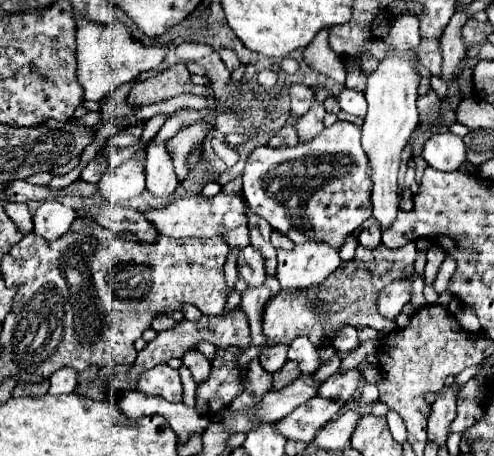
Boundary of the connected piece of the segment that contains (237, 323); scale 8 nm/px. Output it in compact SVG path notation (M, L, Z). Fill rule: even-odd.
M238 307L238 309L234 309L234 311L230 311L230 315L226 315L226 317L202 317L200 321L180 321L174 329L170 329L170 331L162 331L162 333L158 333L158 337L154 339L154 341L150 341L140 353L138 353L138 357L136 357L136 363L134 363L134 367L130 369L130 371L126 371L126 373L116 373L114 377L112 377L112 389L114 391L120 391L120 393L128 393L128 391L134 391L136 389L136 381L140 379L140 373L144 373L144 371L148 371L148 369L152 369L152 367L156 367L156 365L160 365L160 363L166 363L168 359L174 359L174 357L182 357L186 351L190 351L190 349L196 349L196 345L200 343L200 341L208 341L208 343L212 343L212 345L216 345L216 347L236 347L236 349L244 349L248 343L250 343L250 327L248 327L248 319L246 319L246 315L244 315L244 311Z

